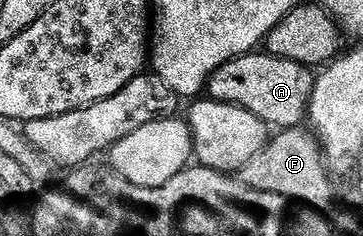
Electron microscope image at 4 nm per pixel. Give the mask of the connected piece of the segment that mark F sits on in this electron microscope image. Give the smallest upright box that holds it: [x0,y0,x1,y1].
[240,125,335,212]

